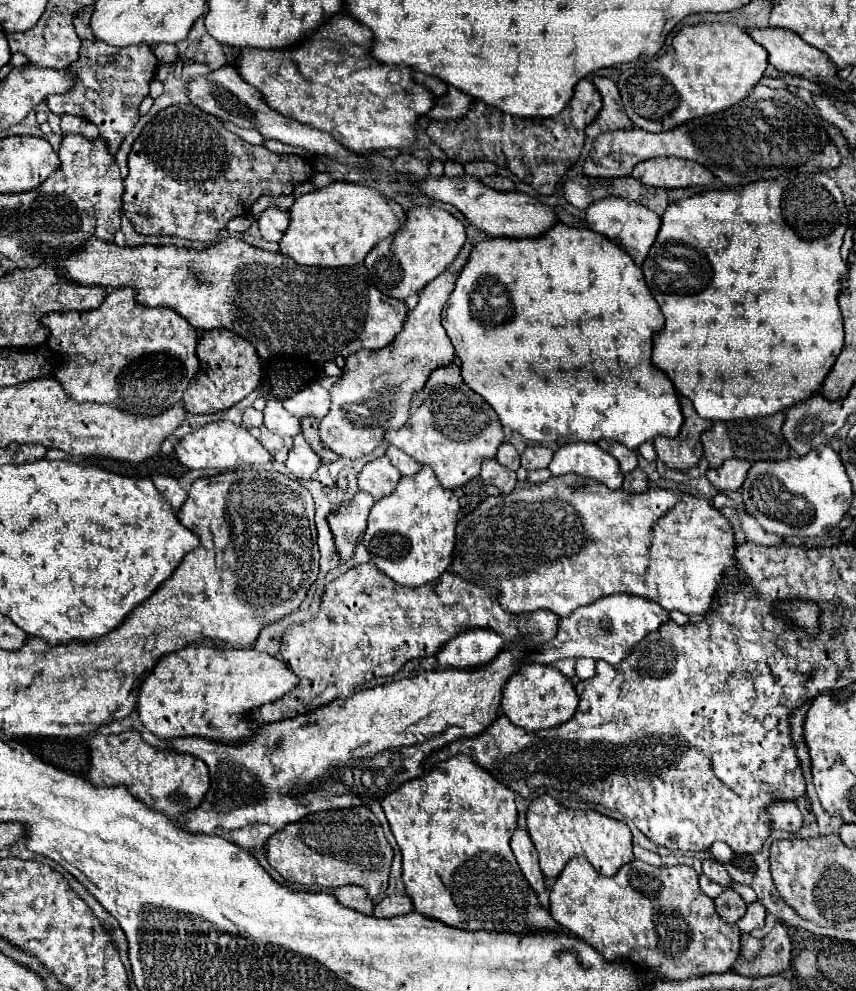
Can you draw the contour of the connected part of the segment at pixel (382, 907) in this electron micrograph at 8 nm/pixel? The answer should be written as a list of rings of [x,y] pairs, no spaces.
[[[391,895],[385,897],[379,905],[375,905],[375,917],[397,917],[407,915],[413,911],[413,901],[405,895]]]

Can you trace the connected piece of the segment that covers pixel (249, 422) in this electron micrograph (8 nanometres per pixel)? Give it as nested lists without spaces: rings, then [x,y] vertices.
[[[253,407],[245,409],[245,413],[243,413],[243,427],[249,429],[249,427],[261,427],[261,425],[263,425],[263,413],[253,409]]]

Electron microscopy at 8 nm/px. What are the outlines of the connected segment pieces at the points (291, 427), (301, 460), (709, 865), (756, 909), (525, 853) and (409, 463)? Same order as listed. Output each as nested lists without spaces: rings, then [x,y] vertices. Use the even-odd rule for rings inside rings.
[[[277,399],[267,401],[263,413],[265,413],[265,427],[281,437],[295,437],[301,431],[299,419],[287,413]]]
[[[297,435],[293,447],[289,449],[289,457],[287,457],[285,465],[297,479],[311,479],[315,475],[317,467],[321,465],[321,459],[317,453],[311,451],[311,447],[305,443],[303,435]]]
[[[705,859],[705,861],[703,861],[703,873],[705,873],[709,879],[713,879],[713,881],[717,881],[717,883],[721,883],[721,885],[729,885],[729,883],[731,883],[731,877],[727,875],[725,867],[723,867],[719,861],[715,861],[715,859]]]
[[[755,901],[755,903],[751,903],[747,907],[747,913],[737,921],[737,927],[741,931],[745,931],[745,933],[751,933],[755,929],[761,929],[763,923],[765,923],[765,915],[767,915],[765,907],[759,901]]]
[[[517,829],[511,837],[511,849],[517,857],[517,863],[525,875],[525,879],[529,881],[529,885],[533,887],[533,891],[539,895],[545,889],[545,879],[543,873],[539,869],[539,861],[537,861],[537,849],[533,847],[529,833]]]
[[[389,447],[387,449],[387,453],[385,453],[389,459],[391,459],[391,463],[401,471],[401,475],[415,475],[419,469],[421,469],[421,465],[415,461],[415,459],[411,459],[407,453],[403,453],[401,449],[397,449],[397,447]]]

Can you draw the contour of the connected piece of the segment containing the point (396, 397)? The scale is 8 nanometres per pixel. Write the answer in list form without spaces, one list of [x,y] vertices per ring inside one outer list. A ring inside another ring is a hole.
[[[443,271],[419,293],[417,307],[407,313],[403,331],[389,347],[377,351],[361,349],[345,359],[345,367],[331,387],[331,409],[319,421],[319,433],[325,447],[339,457],[359,459],[383,441],[387,429],[405,425],[413,393],[425,385],[433,369],[449,365],[455,359],[455,349],[441,325],[441,311],[447,305],[453,285],[455,275]]]

